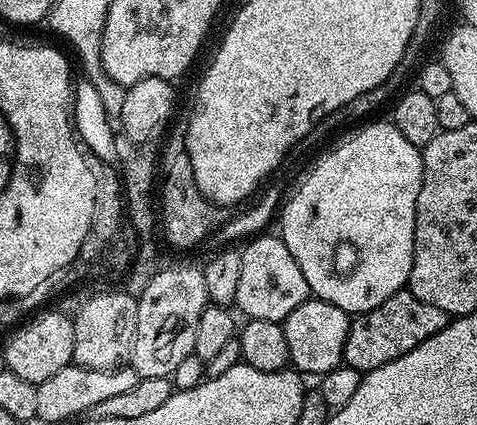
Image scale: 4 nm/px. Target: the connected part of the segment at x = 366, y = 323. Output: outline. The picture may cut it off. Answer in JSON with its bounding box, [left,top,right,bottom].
[344,290,449,374]

